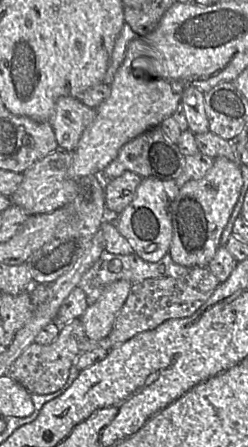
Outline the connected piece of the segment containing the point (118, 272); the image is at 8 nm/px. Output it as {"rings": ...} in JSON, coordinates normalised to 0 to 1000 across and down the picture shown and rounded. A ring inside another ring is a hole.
{"rings":[[[419,559],[395,582],[331,617],[310,640],[335,647],[335,651],[347,655],[355,682],[371,682],[395,671],[415,649],[452,631],[508,626],[532,635],[548,635],[597,622],[718,622],[750,615],[766,600],[774,597],[750,597],[706,588],[677,566],[629,586],[597,586],[565,577],[540,564],[524,568],[452,568]]]}

